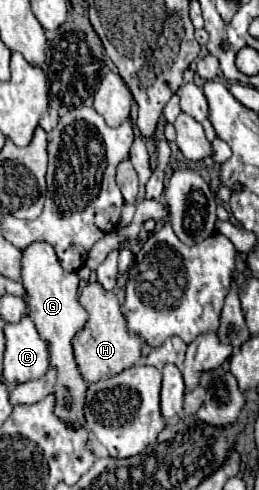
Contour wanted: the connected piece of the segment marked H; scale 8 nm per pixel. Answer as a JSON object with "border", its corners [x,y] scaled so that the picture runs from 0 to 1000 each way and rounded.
{"border":[[[378,573],[332,578],[332,586],[309,594],[301,606],[309,622],[340,639],[340,655],[309,680],[286,684],[278,704],[286,704],[286,724],[293,741],[309,749],[317,769],[340,782],[386,778],[409,765],[448,765],[510,745],[525,745],[548,729],[548,692],[525,680],[502,680],[486,667],[486,651],[463,635],[463,618],[432,594],[402,594]]]}

